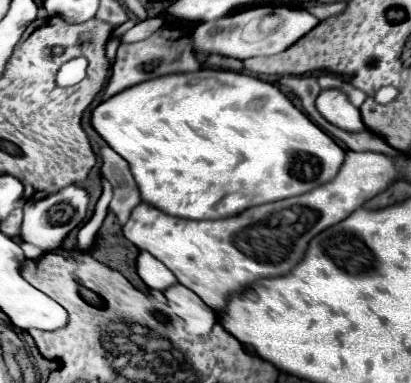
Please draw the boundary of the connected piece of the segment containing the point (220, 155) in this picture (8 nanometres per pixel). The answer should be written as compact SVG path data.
M202 67L196 73L170 73L168 77L154 77L152 81L142 81L140 85L134 85L132 89L124 89L122 93L116 93L108 97L106 101L98 103L92 109L90 123L94 131L120 155L128 161L128 167L132 171L132 177L138 185L140 197L144 203L150 203L152 207L158 207L164 213L172 213L174 217L182 219L222 219L242 213L248 207L280 201L286 197L300 195L304 191L312 191L318 185L324 185L336 177L336 171L340 169L344 161L344 149L330 139L320 127L316 127L300 109L292 105L292 101L272 83L260 81L256 77L236 73L236 71L224 71L224 69L208 69Z

